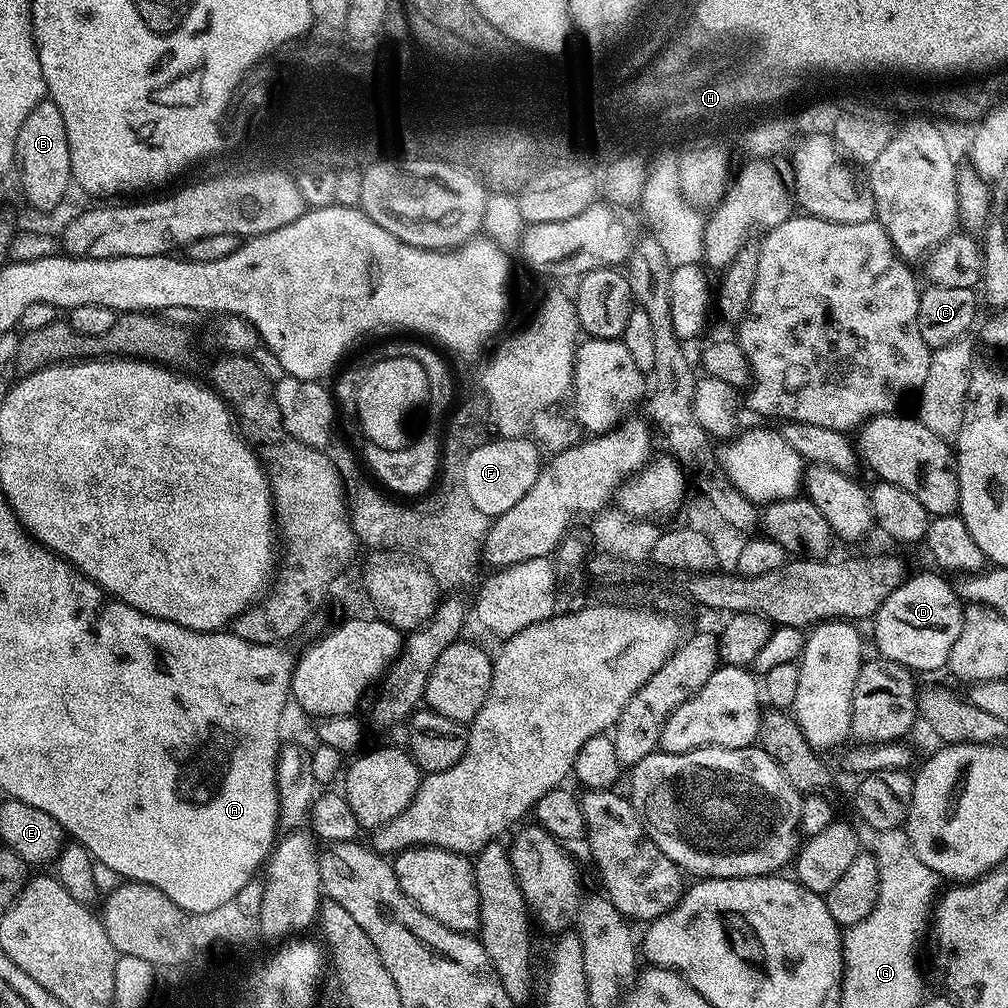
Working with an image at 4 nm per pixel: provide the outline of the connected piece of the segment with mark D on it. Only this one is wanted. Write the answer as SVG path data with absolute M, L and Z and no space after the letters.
M920 572L917 576L909 575L896 587L894 594L882 602L871 621L872 636L880 651L877 653L883 659L898 662L916 674L936 672L947 665L963 621L964 604L956 595L955 587L932 572Z

